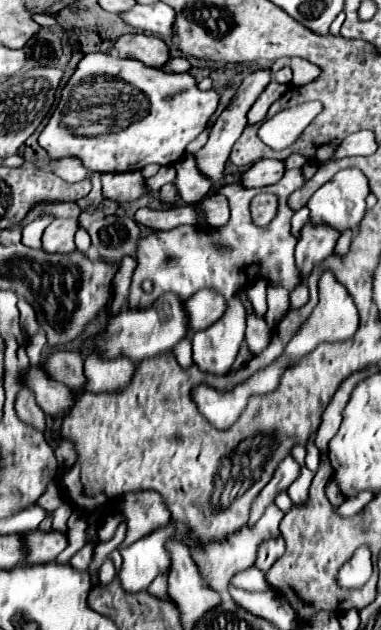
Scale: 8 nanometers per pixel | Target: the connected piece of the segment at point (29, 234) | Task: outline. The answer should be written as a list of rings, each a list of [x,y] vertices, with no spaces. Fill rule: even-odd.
[[[43,213],[43,215],[39,215],[35,221],[31,221],[31,223],[23,229],[23,245],[35,247],[35,249],[41,247],[41,235],[43,235],[45,227],[47,227],[53,219],[55,219],[53,215]]]

